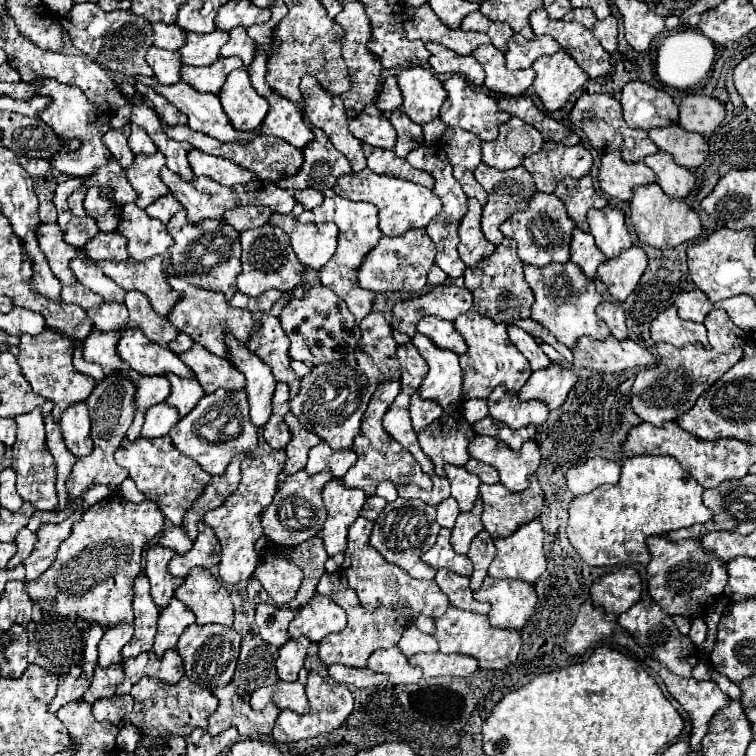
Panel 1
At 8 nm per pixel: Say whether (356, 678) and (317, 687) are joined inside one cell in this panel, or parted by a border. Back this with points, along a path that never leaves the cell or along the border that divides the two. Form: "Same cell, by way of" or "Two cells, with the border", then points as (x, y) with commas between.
Two cells, with the border (330, 679), (336, 681), (337, 683), (348, 685), (352, 690)

